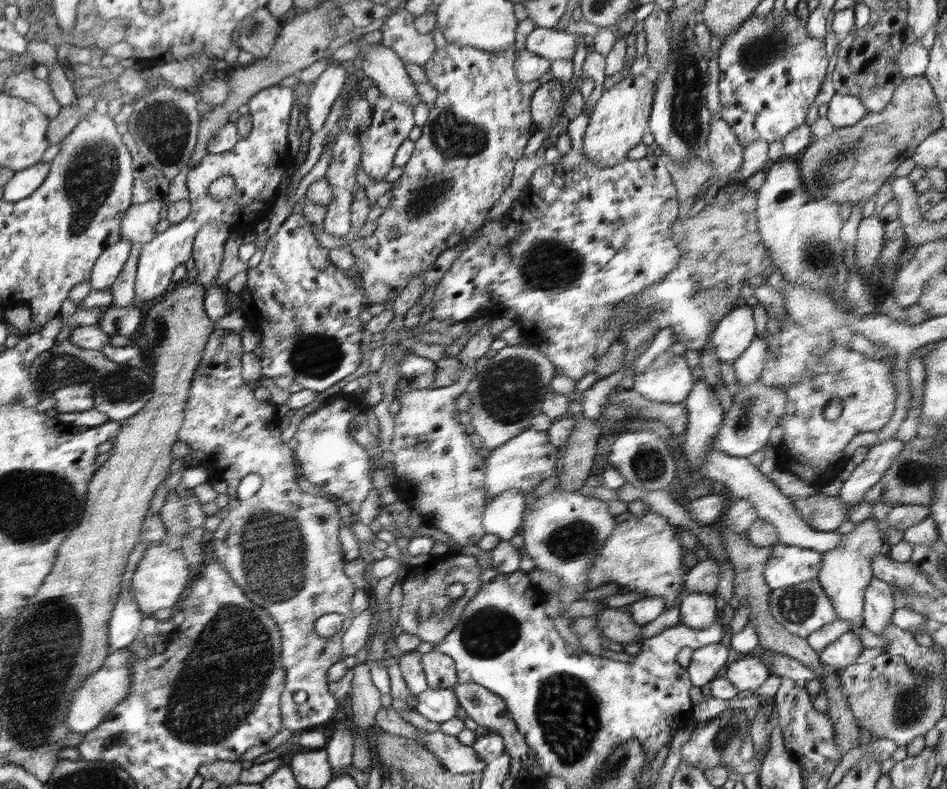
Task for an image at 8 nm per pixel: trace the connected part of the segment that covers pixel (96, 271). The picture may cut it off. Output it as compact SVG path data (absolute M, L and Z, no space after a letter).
M121 238L109 248L95 263L91 270L91 290L110 289L117 276L122 272L132 250L132 242Z

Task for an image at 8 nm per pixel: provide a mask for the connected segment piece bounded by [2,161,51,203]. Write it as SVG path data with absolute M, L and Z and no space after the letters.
M40 161L30 168L16 171L11 179L4 185L3 200L15 203L30 196L40 188L41 182L46 180L50 170L50 162Z

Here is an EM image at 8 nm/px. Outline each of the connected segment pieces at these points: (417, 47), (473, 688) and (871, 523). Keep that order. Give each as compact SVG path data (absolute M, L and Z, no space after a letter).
M402 6L389 15L388 20L380 28L382 31L380 44L392 49L403 62L419 64L424 68L437 48L432 33L417 32L414 26L415 18Z
M475 682L457 683L453 690L459 706L462 706L479 726L486 727L502 736L504 748L512 758L529 754L524 736L518 732L512 713L503 698Z
M874 517L858 522L852 532L842 535L841 543L837 547L823 552L821 556L818 584L834 605L837 618L851 622L852 632L860 630L863 626L864 593L870 581L875 578L873 558L880 553L883 546L879 524Z

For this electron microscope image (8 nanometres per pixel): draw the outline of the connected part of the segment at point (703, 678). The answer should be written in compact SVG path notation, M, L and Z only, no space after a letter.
M727 642L708 644L693 650L690 663L685 668L688 671L691 683L702 687L716 678L716 674L728 662Z

